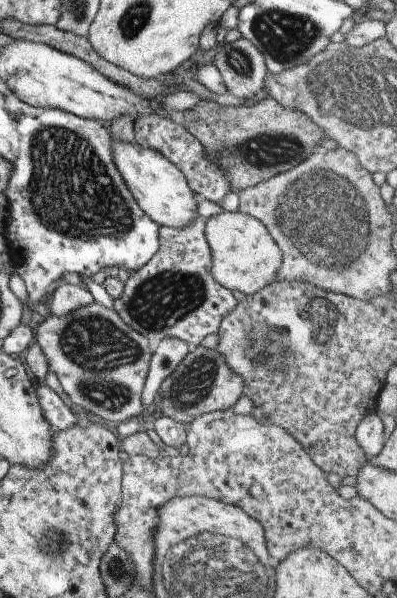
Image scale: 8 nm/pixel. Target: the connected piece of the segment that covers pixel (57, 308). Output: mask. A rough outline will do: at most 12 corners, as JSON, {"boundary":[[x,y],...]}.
{"boundary":[[59,284],[48,315],[64,316],[92,304],[88,289]]}

